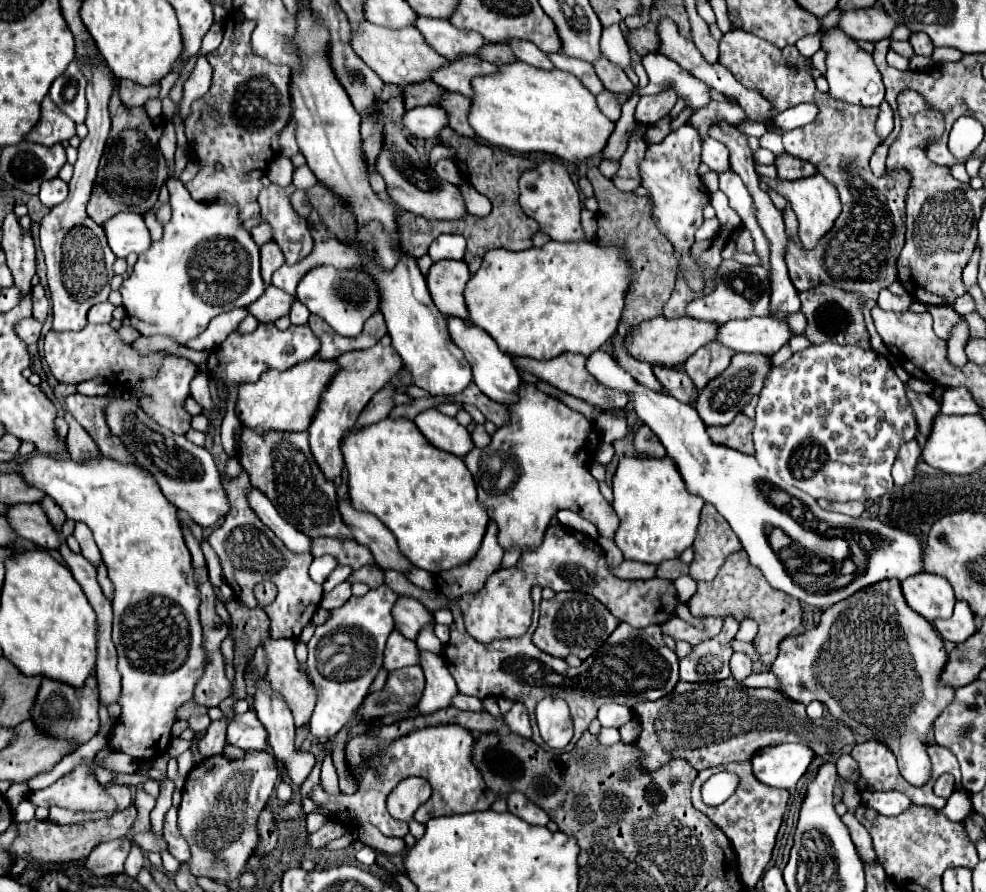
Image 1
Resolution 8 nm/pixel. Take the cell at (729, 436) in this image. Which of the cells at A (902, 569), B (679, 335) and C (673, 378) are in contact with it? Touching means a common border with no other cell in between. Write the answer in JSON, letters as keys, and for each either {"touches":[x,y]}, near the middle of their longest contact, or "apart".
{"A":{"touches":[726,445]},"B":"apart","C":"apart"}

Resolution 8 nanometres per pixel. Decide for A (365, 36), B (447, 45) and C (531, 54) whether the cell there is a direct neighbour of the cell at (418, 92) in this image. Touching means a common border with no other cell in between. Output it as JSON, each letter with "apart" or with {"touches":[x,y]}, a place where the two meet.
{"A":{"touches":[417,83]},"B":"apart","C":"apart"}

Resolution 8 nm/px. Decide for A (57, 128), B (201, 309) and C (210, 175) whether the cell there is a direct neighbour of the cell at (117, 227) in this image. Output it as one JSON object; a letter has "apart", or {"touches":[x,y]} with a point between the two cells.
{"A":"apart","B":{"touches":[147,248]},"C":"apart"}

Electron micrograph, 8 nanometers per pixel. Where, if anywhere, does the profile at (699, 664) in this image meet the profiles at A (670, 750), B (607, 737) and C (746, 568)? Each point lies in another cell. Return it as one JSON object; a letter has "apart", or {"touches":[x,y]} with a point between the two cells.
{"A":{"touches":[704,681]},"B":"apart","C":{"touches":[731,615]}}

